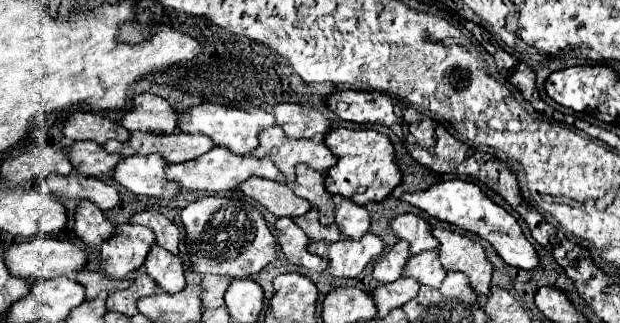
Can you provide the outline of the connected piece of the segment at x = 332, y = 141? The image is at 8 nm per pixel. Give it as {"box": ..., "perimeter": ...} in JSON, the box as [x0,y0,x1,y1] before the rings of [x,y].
{"box":[325,129,401,205],"perimeter":[[[331,129],[325,135],[325,145],[337,153],[337,165],[327,171],[325,187],[333,195],[343,195],[351,199],[353,203],[367,205],[373,201],[383,201],[391,195],[391,191],[401,183],[401,171],[397,167],[397,155],[393,149],[393,143],[385,133],[367,129],[367,131],[355,131],[355,129]]]}

